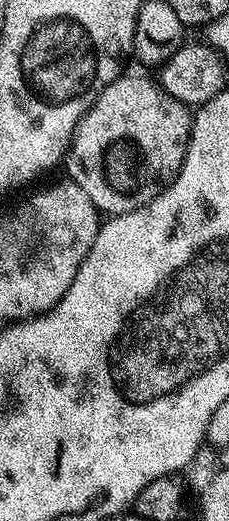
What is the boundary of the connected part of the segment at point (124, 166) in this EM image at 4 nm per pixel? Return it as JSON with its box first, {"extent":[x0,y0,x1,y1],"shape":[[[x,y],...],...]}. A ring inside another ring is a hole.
{"extent":[65,72,192,215],"shape":[[[124,72],[113,80],[113,84],[105,87],[89,112],[85,112],[83,119],[76,124],[71,148],[65,155],[66,177],[85,188],[85,196],[89,196],[95,209],[104,215],[128,214],[146,206],[178,176],[183,167],[191,139],[192,117],[192,107],[169,96],[154,77]]]}

